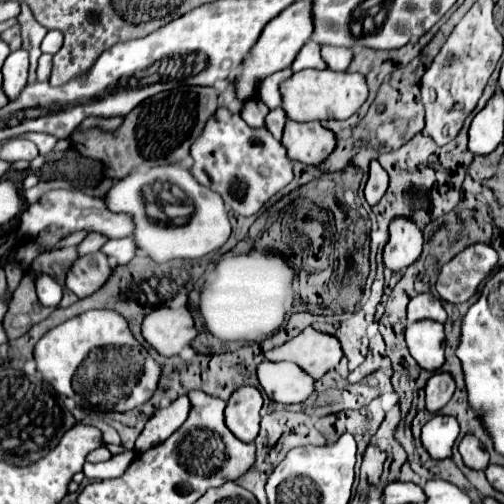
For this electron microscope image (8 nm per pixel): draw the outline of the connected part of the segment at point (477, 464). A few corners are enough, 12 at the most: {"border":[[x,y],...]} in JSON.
{"border":[[473,433],[459,441],[465,465],[485,469],[489,453]]}

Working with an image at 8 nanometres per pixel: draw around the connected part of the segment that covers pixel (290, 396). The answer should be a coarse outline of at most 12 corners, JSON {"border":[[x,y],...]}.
{"border":[[263,361],[257,375],[277,403],[303,403],[315,379],[295,363]]}

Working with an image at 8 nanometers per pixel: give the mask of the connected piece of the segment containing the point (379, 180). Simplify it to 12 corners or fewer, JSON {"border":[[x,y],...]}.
{"border":[[377,159],[371,161],[365,199],[379,203],[389,183],[387,171]]}

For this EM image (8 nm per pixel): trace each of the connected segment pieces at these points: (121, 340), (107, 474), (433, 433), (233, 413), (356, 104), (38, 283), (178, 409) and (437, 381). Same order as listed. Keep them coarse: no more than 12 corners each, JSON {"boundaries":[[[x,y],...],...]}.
{"boundaries":[[[85,311],[35,345],[37,371],[67,397],[73,375],[105,345],[135,345],[127,319]],[[135,451],[113,455],[105,463],[85,463],[89,479],[111,479],[125,473]],[[435,415],[421,441],[433,459],[451,457],[459,437],[455,417]],[[239,387],[225,425],[243,443],[259,433],[261,393]],[[305,69],[281,83],[293,121],[347,119],[365,75]],[[35,273],[35,289],[41,305],[57,307],[61,285],[47,273]],[[187,395],[159,409],[147,423],[135,451],[167,441],[187,419]],[[437,371],[425,387],[429,411],[439,411],[455,393],[451,373]]]}

